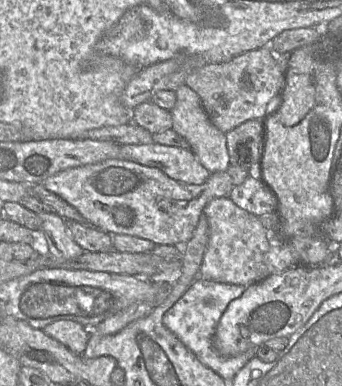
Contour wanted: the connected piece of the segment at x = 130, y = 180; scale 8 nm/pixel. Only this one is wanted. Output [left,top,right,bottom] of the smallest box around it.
[42,159,250,246]

